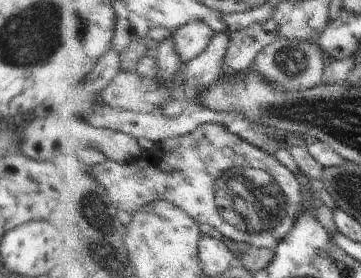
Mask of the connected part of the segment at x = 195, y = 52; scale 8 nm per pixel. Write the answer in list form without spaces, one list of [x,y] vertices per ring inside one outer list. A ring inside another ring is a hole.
[[[196,19],[180,28],[176,34],[177,47],[187,64],[208,50],[218,32],[205,20]]]

